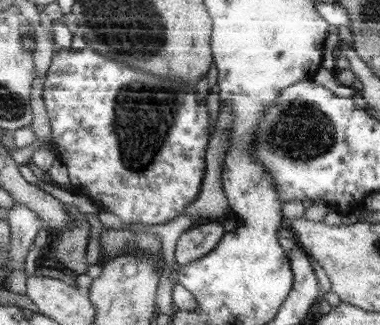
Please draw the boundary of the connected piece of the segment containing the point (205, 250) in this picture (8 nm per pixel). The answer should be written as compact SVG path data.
M221 221L194 224L178 238L174 254L178 267L197 260L201 261L219 246L225 233Z

